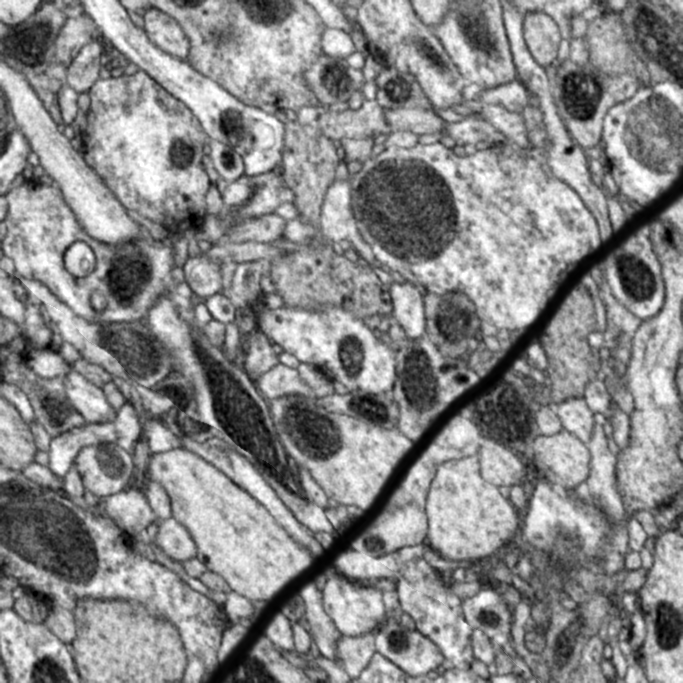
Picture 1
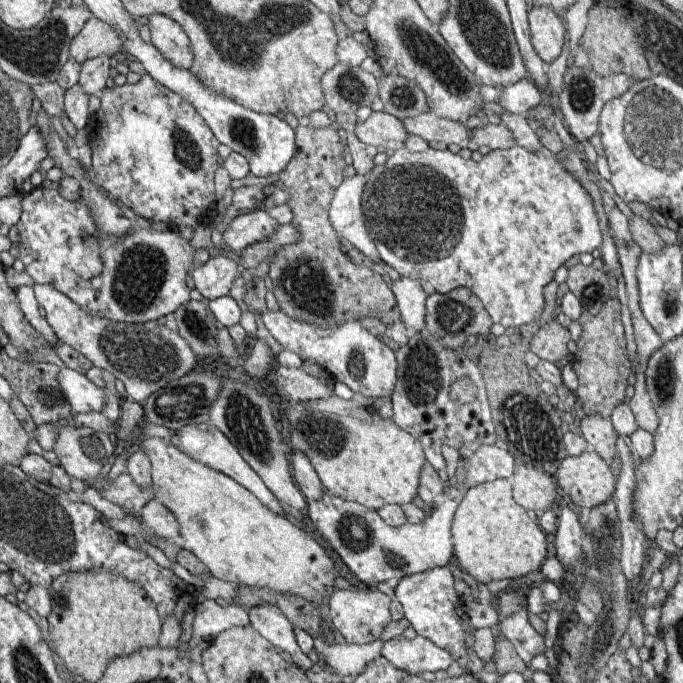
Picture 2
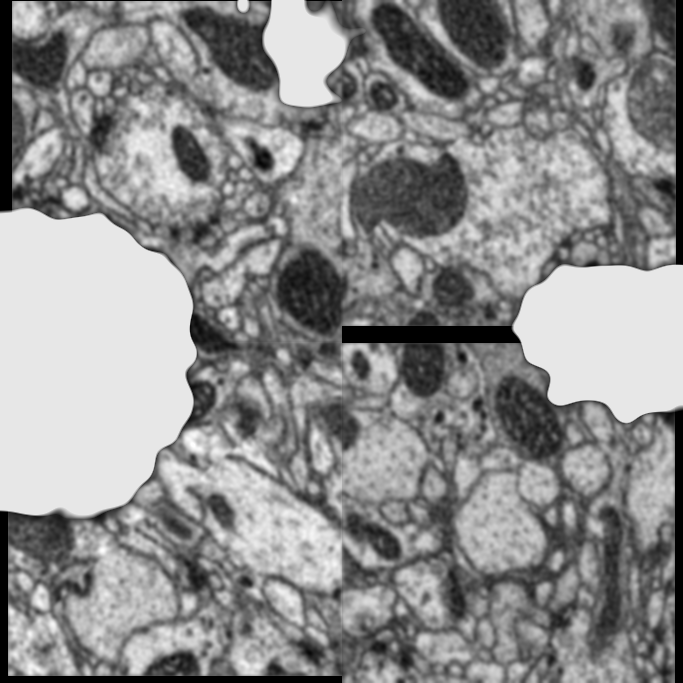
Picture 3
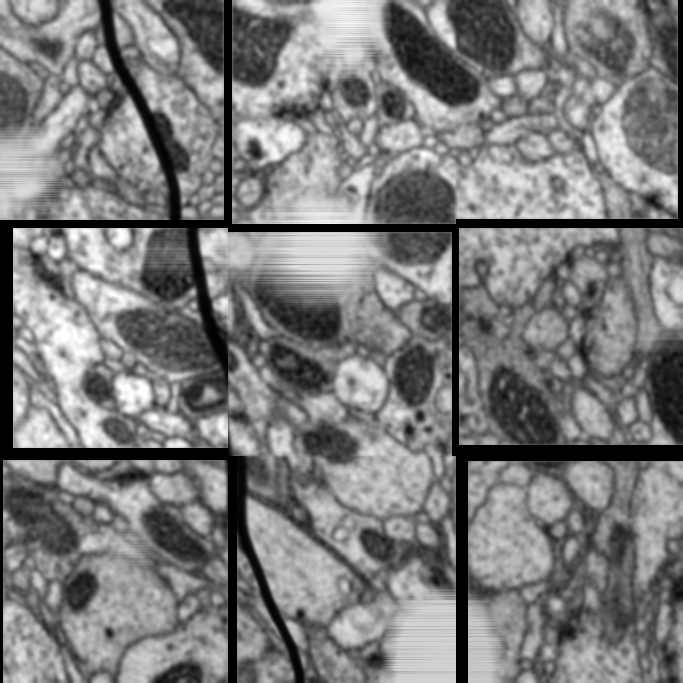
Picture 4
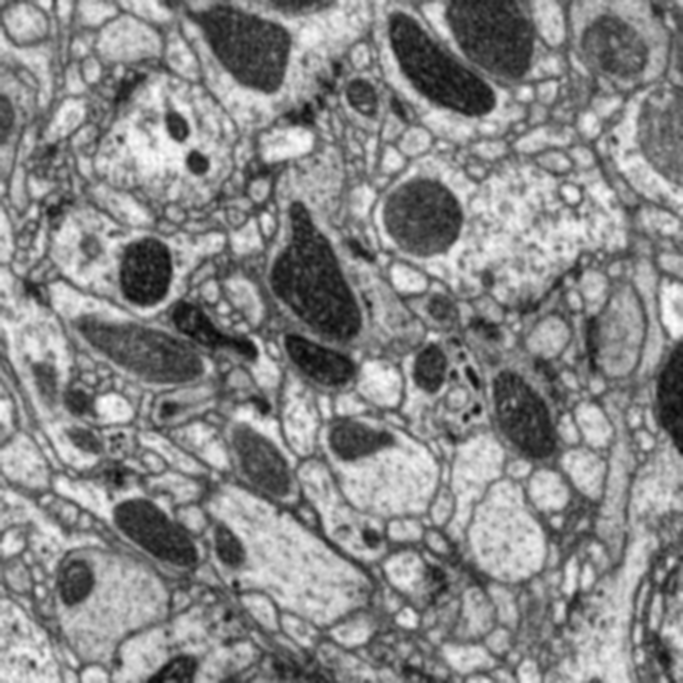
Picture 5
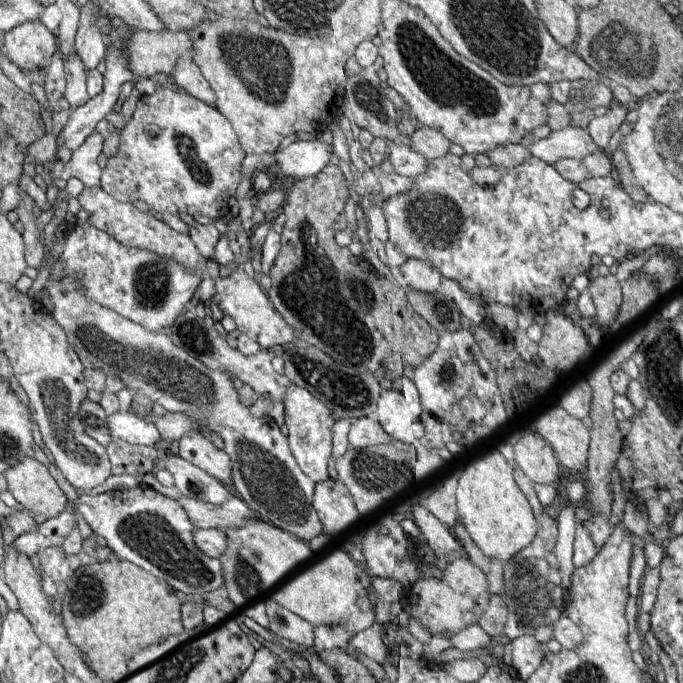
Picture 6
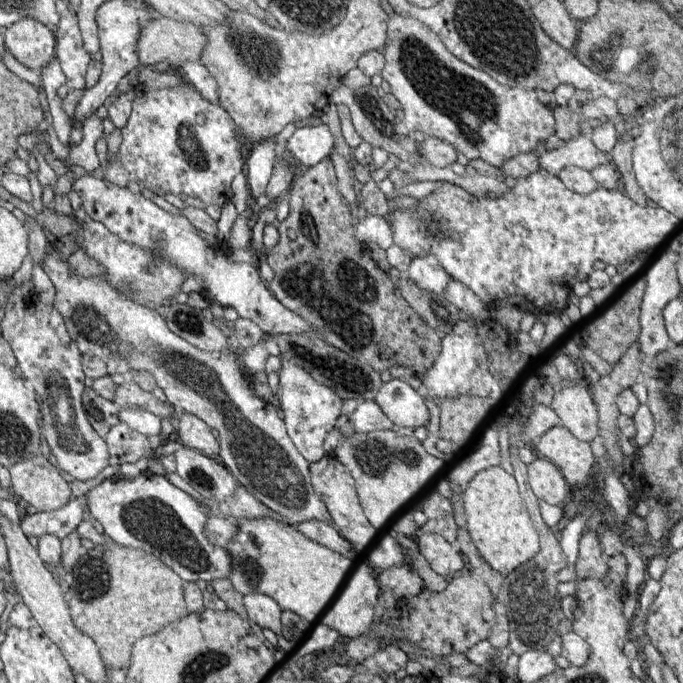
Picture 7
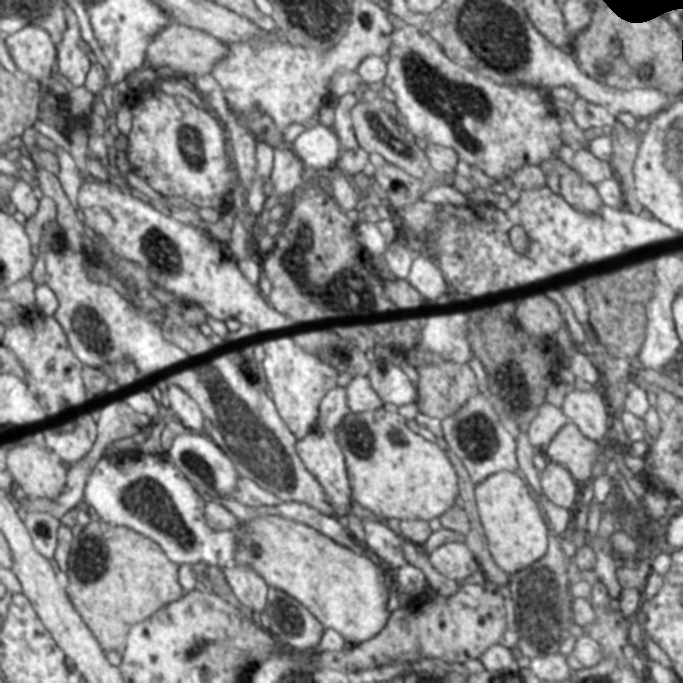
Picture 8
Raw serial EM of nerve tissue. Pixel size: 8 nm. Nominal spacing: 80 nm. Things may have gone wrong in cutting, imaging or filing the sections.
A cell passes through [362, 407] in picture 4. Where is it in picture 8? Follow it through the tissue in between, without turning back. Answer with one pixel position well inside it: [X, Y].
[391, 385]

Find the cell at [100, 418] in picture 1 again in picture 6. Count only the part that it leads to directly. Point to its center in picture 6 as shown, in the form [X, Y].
[124, 426]

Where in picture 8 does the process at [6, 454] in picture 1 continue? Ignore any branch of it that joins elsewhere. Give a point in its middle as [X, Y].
[37, 474]

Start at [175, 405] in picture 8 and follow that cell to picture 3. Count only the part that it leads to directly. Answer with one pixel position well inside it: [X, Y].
[206, 445]

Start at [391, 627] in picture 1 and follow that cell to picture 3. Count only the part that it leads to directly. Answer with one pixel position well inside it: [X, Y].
[450, 647]

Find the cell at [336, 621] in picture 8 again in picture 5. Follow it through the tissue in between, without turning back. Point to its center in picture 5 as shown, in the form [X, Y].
[255, 545]

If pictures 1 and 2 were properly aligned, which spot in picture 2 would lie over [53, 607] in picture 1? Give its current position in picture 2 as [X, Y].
[30, 587]

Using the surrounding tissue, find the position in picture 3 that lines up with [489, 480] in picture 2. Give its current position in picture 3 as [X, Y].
[489, 473]

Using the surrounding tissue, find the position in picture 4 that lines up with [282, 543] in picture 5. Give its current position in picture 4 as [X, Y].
[278, 547]

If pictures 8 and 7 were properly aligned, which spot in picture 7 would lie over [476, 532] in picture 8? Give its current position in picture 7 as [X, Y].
[466, 528]

